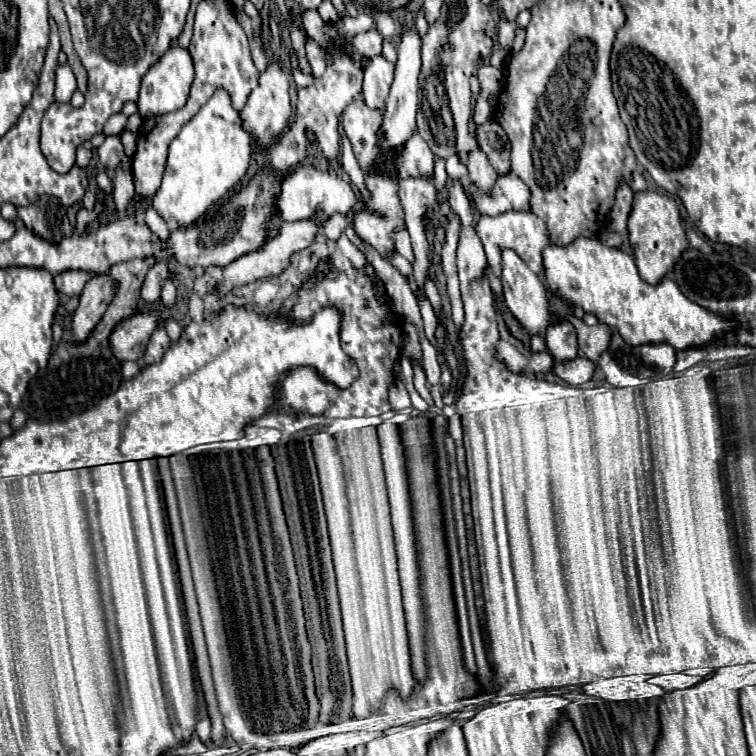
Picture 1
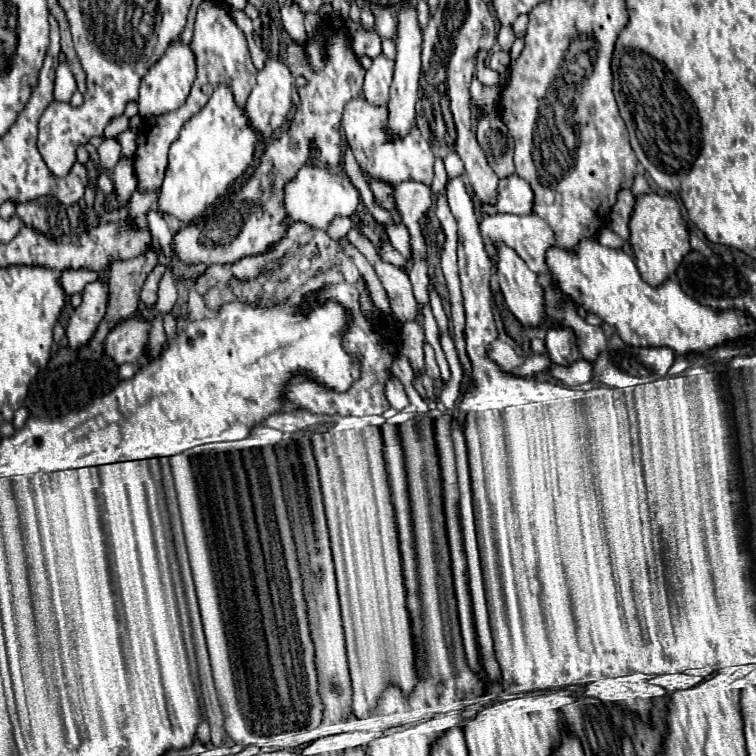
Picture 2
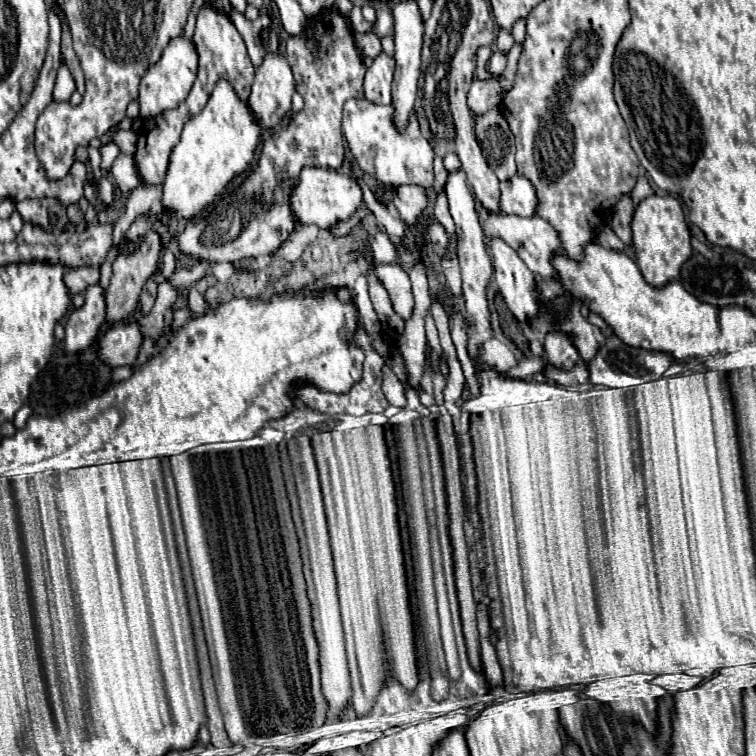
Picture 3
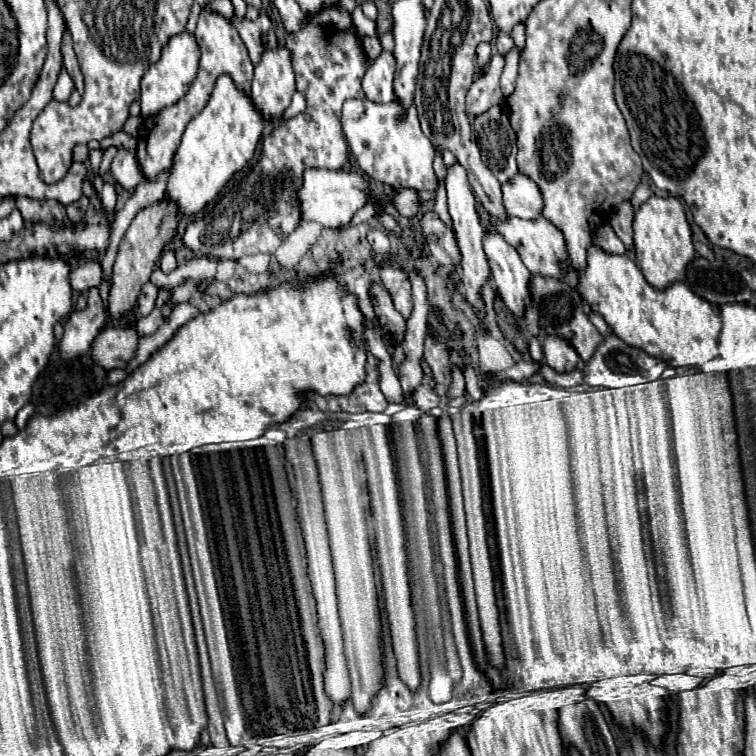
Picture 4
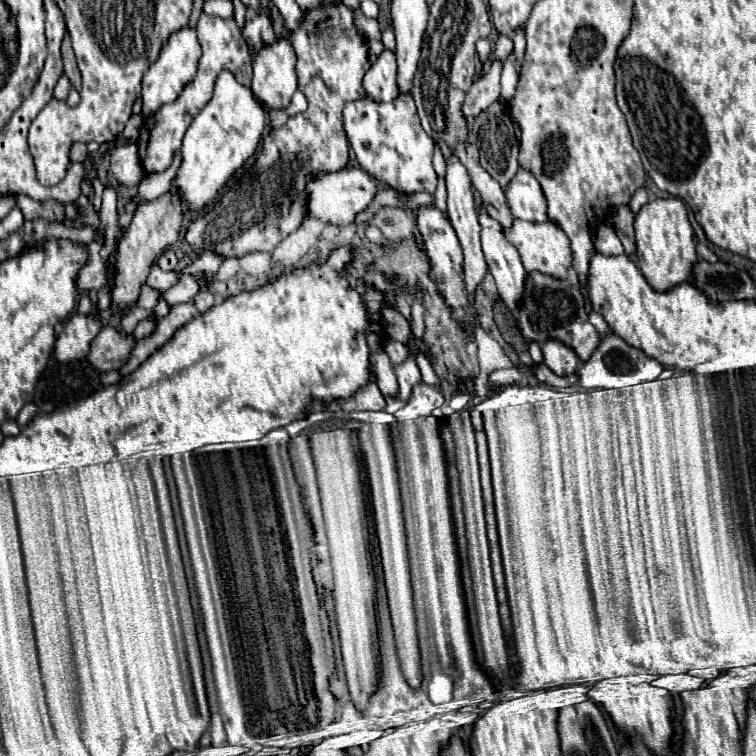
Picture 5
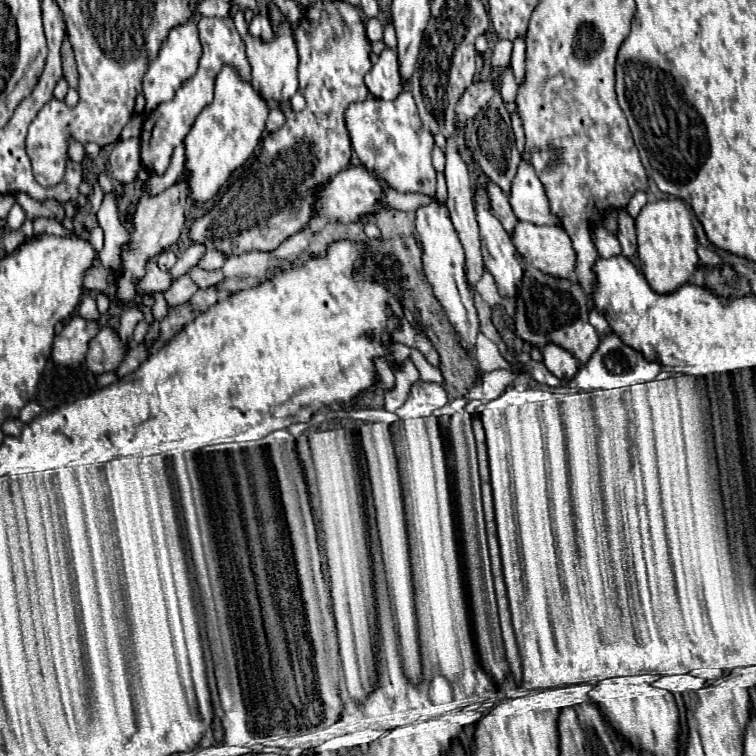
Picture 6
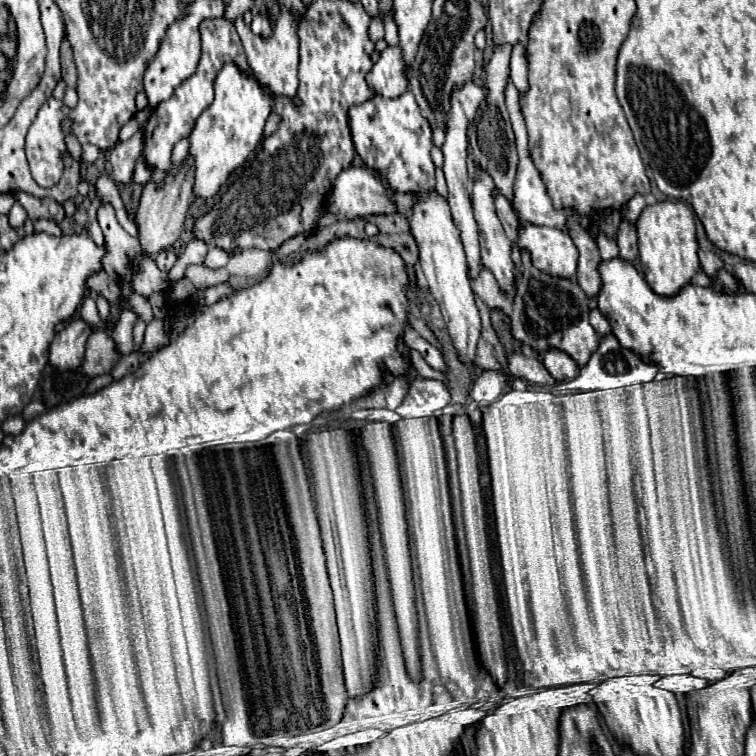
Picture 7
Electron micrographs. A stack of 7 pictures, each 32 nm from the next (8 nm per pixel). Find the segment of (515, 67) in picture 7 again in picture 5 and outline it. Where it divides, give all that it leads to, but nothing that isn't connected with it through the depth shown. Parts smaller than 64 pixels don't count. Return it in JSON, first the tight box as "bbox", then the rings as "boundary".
{"bbox":[512,28,526,68],"boundary":[[[520,28],[520,32],[514,32],[512,40],[514,40],[514,54],[516,54],[516,58],[518,58],[518,68],[520,68],[522,56],[524,56],[524,46],[526,46],[526,42],[524,42],[524,30]]]}

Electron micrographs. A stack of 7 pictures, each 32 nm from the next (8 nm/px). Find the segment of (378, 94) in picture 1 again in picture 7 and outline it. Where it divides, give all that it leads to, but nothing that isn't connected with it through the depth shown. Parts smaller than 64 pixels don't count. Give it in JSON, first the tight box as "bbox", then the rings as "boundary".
{"bbox":[366,46,408,98],"boundary":[[[388,46],[380,54],[380,60],[368,72],[366,82],[374,90],[374,94],[380,94],[384,98],[396,98],[408,88],[408,76],[398,46]]]}

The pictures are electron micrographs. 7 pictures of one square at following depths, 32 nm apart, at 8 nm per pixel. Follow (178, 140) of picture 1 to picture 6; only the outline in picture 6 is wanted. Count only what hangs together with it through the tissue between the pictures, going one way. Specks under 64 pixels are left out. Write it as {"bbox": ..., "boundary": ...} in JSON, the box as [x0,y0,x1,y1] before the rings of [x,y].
{"bbox":[184,66,268,206],"boundary":[[[230,66],[222,68],[216,76],[214,100],[198,114],[190,132],[184,138],[186,160],[184,160],[184,180],[188,180],[188,196],[196,206],[208,202],[216,196],[230,174],[240,168],[256,150],[262,130],[268,118],[268,102],[252,90],[248,82],[242,82]]]}

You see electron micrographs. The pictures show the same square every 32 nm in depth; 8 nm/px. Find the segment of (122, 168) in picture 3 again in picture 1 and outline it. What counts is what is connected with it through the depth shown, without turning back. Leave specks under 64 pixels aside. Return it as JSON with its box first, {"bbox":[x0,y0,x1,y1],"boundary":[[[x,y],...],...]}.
{"bbox":[112,168,134,212],"boundary":[[[116,168],[112,196],[114,196],[114,204],[116,204],[118,212],[122,212],[122,210],[128,208],[128,204],[134,198],[134,180],[132,180],[130,172],[124,172],[122,168]]]}

